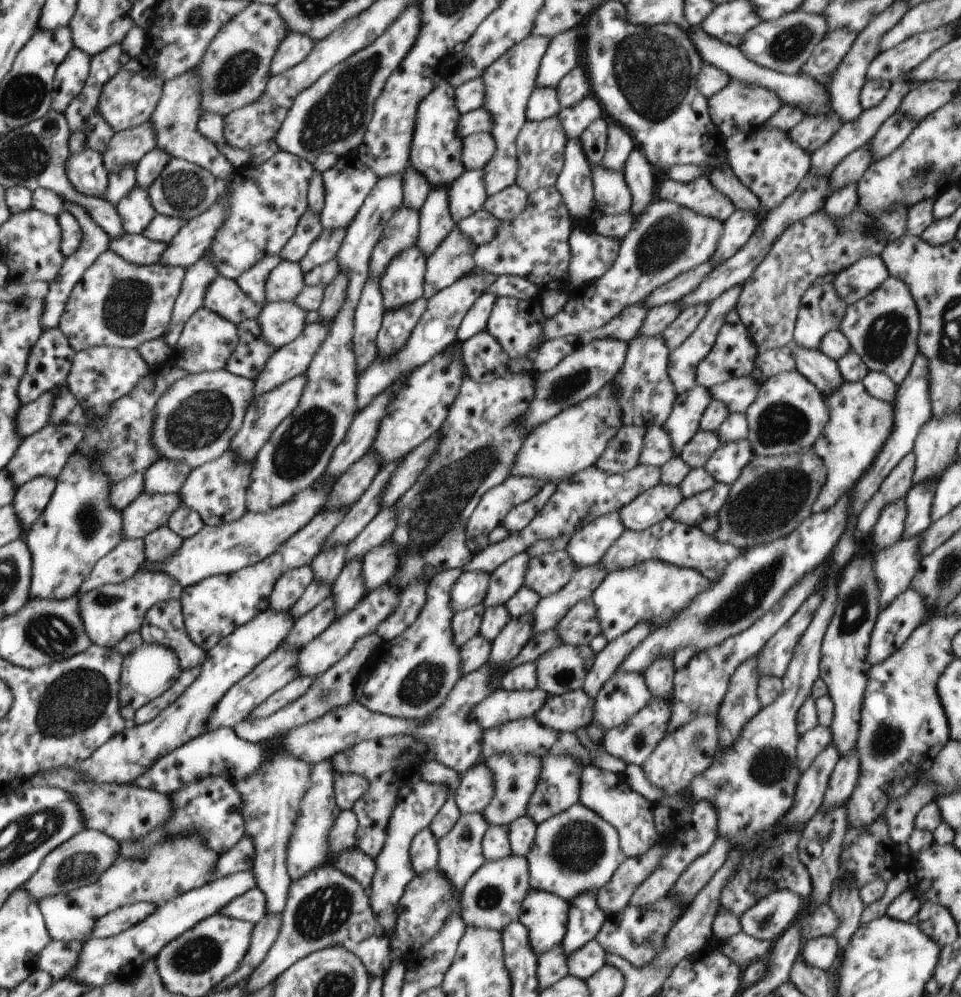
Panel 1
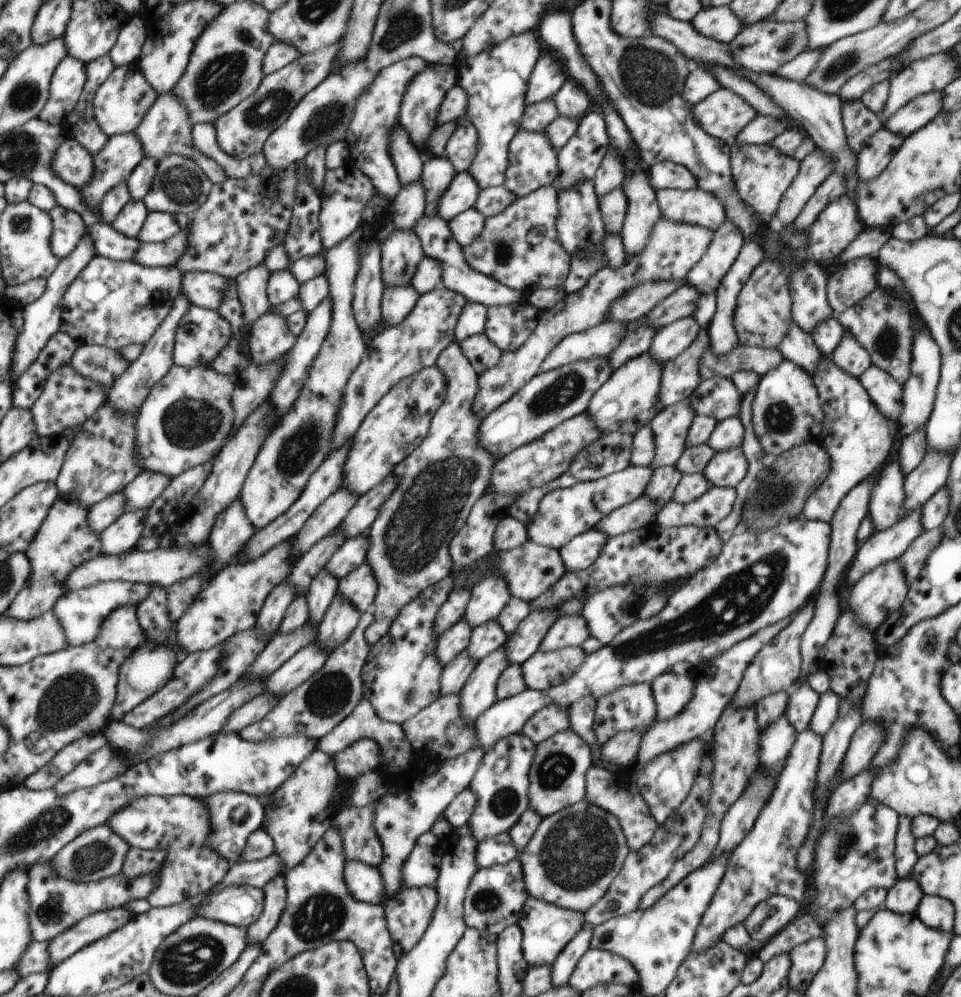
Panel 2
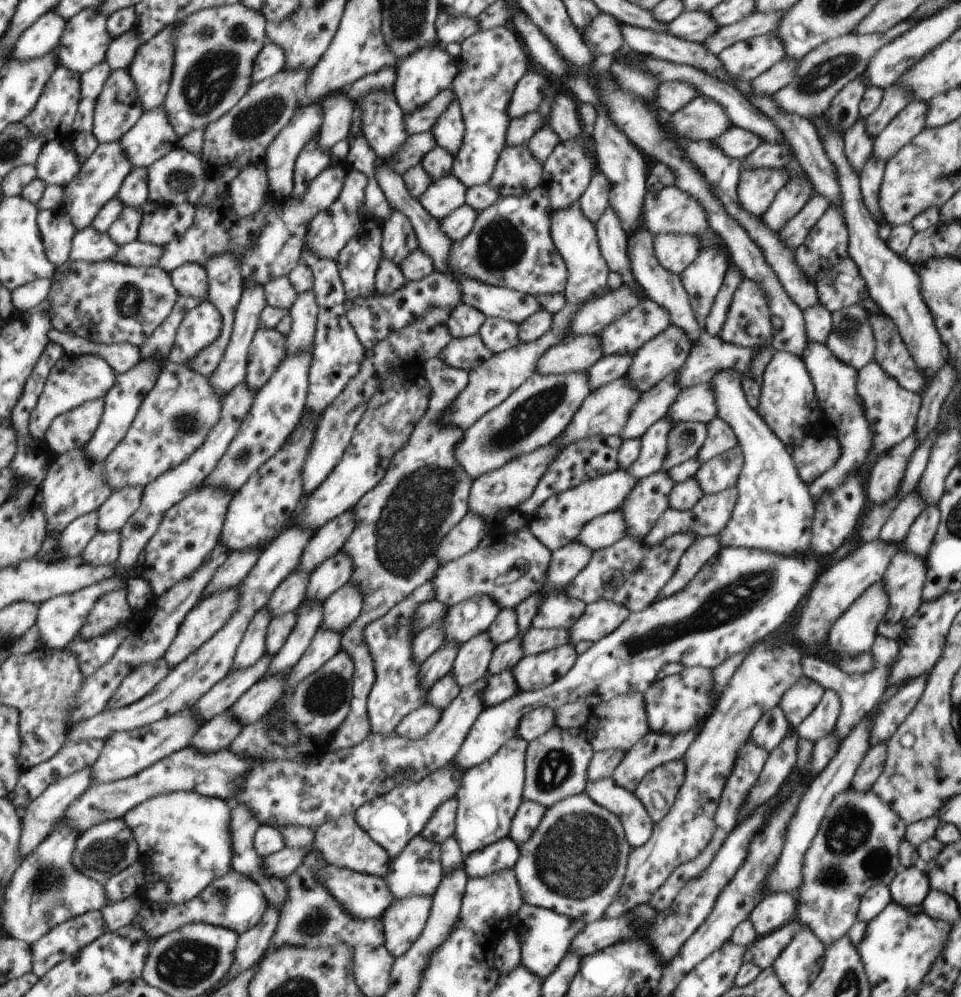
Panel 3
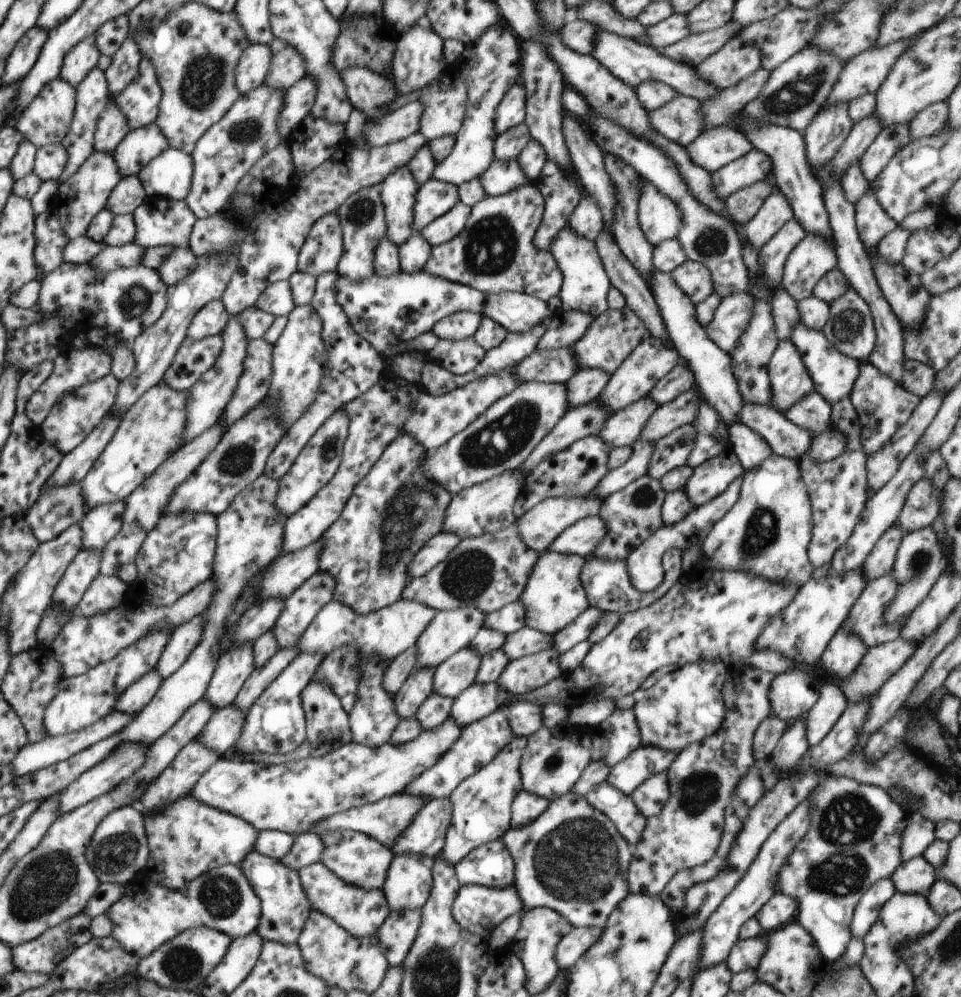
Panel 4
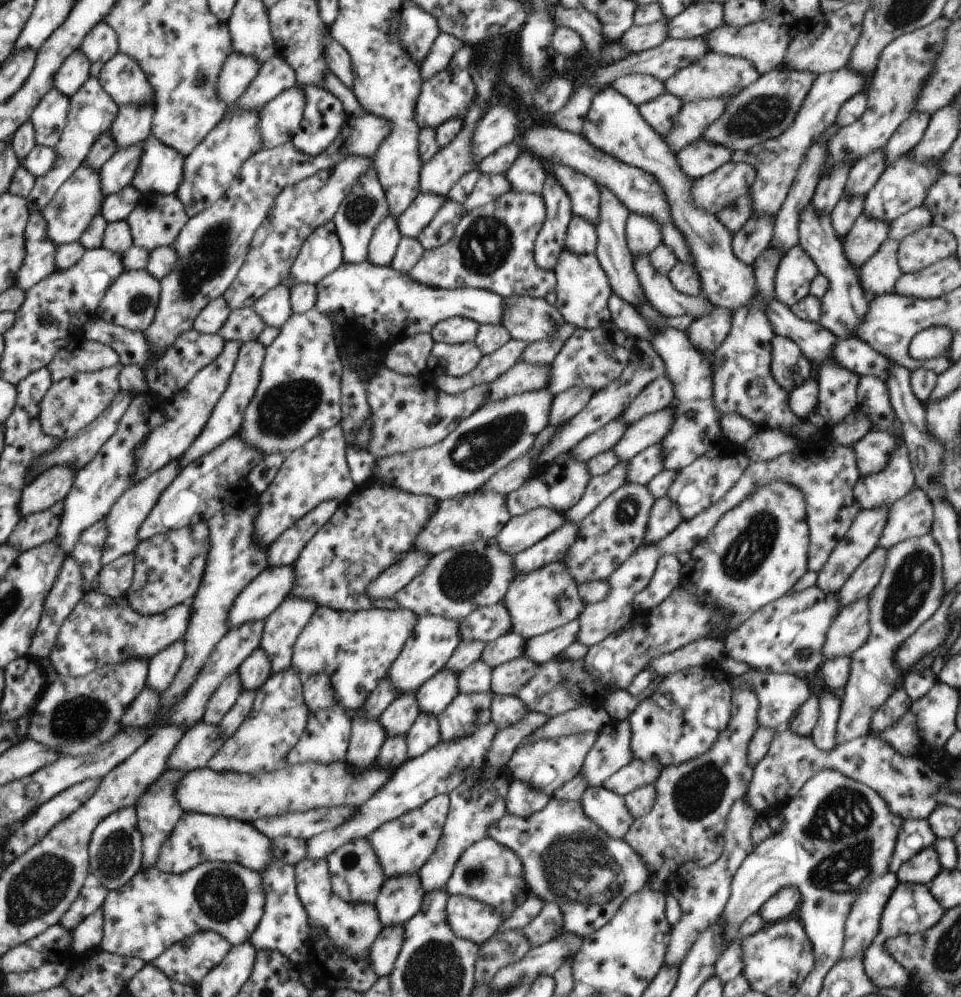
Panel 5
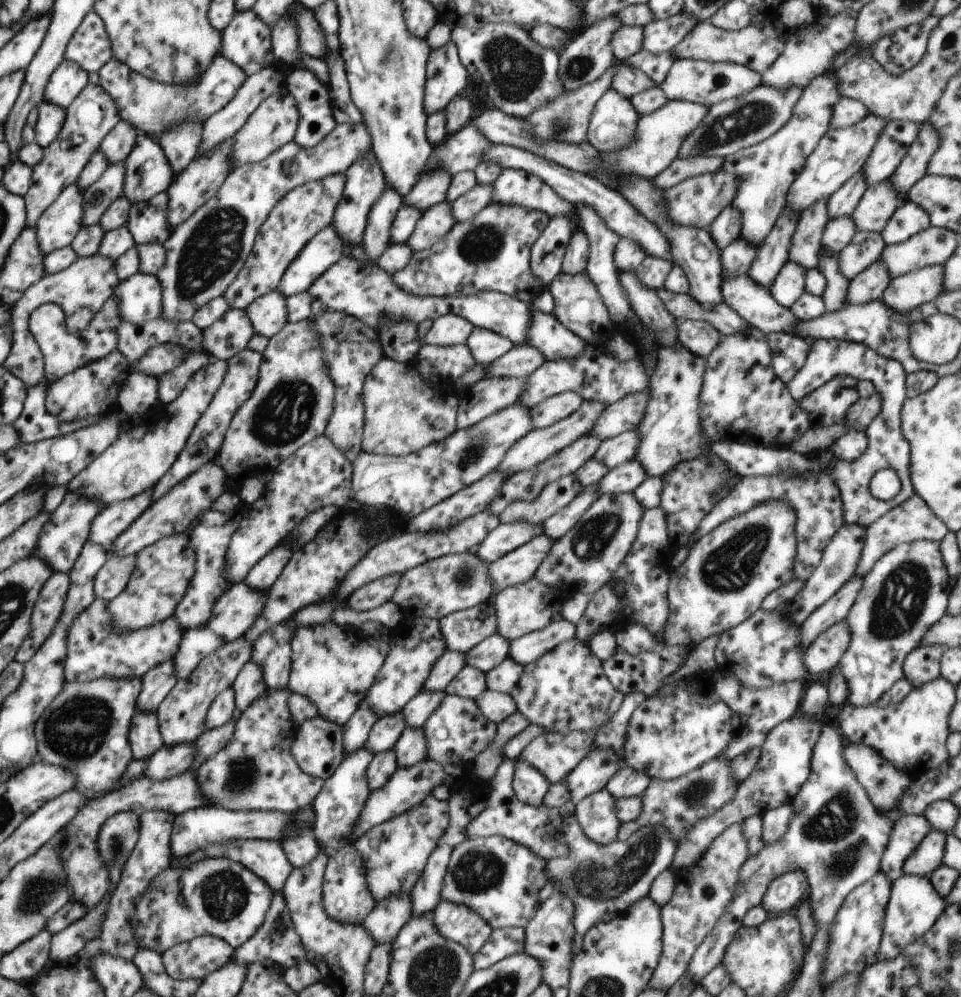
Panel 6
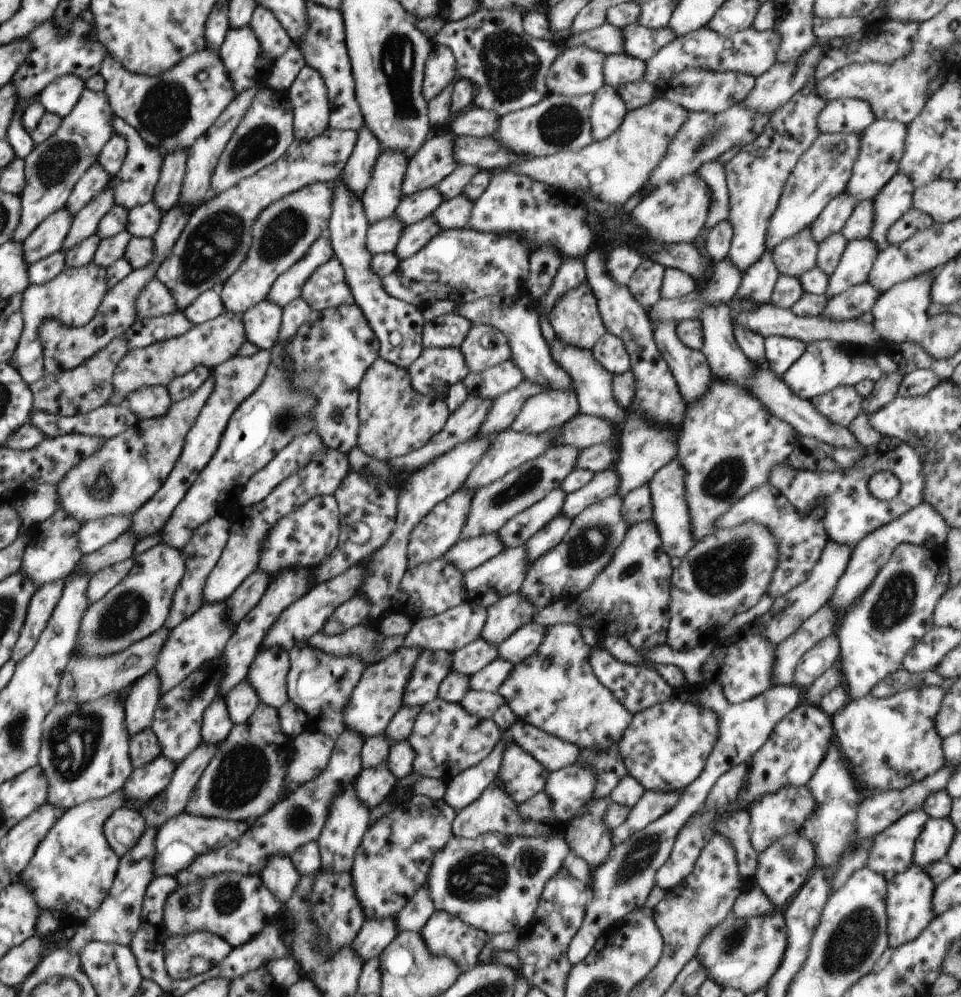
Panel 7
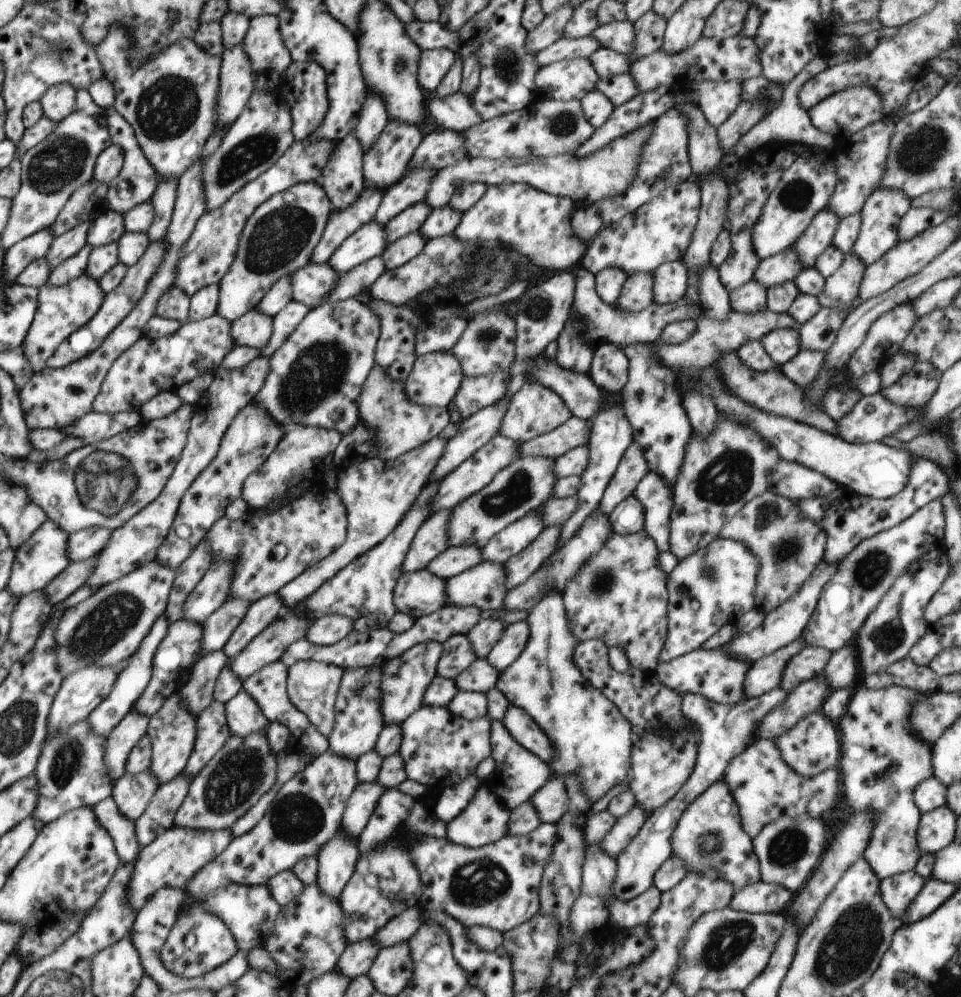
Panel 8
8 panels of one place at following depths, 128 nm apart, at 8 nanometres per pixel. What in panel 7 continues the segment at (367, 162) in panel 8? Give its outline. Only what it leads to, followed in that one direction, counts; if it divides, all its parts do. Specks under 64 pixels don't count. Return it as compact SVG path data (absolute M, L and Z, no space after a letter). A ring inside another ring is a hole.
M381 149L380 158L372 170L372 178L362 194L369 226L392 217L396 212L403 199L401 184L408 161L402 150Z

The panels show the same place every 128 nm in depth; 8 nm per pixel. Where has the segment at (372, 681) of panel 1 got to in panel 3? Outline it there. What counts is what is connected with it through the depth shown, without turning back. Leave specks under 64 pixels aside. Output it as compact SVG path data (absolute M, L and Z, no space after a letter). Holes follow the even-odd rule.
M431 583L422 584L411 596L401 601L395 608L392 608L384 617L373 621L365 630L364 637L369 646L369 654L373 661L373 670L375 673L375 682L371 692L367 697L367 716L371 734L388 735L395 732L400 722L414 710L421 708L425 704L427 693L424 693L419 686L418 672L421 665L416 665L411 656L413 655L413 638L416 635L411 634L411 616L413 611L421 604L432 601L433 589Z

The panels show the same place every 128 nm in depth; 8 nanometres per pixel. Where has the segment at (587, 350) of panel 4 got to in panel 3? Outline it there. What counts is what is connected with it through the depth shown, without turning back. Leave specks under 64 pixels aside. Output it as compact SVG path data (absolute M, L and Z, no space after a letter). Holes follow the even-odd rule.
M646 298L599 333L602 357L635 354L668 326L668 314Z

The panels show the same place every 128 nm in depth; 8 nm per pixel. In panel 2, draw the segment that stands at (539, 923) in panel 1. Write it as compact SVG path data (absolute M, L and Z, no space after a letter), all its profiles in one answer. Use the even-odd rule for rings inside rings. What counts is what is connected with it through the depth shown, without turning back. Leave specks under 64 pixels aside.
M529 897L524 904L517 926L522 930L522 951L529 967L552 967L566 944L585 926L585 914L576 913L558 906L536 901Z

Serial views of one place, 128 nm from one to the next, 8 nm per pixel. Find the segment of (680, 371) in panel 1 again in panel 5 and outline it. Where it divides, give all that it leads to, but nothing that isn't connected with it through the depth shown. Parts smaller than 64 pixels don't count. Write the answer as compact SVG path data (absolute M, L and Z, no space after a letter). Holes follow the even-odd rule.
M622 418L610 421L605 427L589 434L581 440L573 449L572 456L578 458L578 462L586 462L597 454L610 451L624 436L630 424L624 424Z

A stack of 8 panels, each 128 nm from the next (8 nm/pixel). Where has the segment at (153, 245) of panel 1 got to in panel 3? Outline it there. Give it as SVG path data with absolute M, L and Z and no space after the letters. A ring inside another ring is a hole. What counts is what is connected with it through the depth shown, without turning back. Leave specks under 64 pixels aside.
M90 227L76 232L72 240L69 260L75 262L106 261L114 257L119 246L107 233L100 233Z

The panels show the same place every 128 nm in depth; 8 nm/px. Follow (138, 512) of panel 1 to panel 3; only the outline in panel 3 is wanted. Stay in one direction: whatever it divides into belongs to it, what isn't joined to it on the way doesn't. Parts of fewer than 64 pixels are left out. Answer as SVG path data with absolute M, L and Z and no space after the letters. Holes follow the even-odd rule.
M98 532L88 542L81 554L82 560L87 564L98 566L112 565L119 558L120 534Z

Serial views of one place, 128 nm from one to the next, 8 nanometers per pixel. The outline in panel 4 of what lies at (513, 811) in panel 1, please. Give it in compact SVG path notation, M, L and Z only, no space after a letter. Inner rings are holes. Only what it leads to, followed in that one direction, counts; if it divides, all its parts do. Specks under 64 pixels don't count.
M514 737L484 768L463 780L450 795L452 818L443 846L442 858L458 864L471 850L500 840L510 830L512 803L523 791L520 760L527 745L526 737Z

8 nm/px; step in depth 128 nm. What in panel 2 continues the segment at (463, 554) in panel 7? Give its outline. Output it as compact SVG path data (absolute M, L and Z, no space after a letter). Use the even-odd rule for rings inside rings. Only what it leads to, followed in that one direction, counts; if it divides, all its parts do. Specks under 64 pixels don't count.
M629 465L625 470L599 480L585 481L546 494L536 514L526 523L528 539L559 552L574 537L594 529L595 525L610 512L642 497L652 474L649 466Z

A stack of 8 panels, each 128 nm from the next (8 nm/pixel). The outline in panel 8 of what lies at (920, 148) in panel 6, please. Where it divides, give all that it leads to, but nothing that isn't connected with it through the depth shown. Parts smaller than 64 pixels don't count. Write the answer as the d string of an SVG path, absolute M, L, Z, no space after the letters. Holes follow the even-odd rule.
M879 188L870 193L868 200L861 208L862 224L860 234L851 250L854 256L858 256L860 262L864 262L864 266L867 267L870 264L874 264L892 246L896 246L896 243L899 241L898 224L910 207L911 199L902 190L896 190L896 188Z

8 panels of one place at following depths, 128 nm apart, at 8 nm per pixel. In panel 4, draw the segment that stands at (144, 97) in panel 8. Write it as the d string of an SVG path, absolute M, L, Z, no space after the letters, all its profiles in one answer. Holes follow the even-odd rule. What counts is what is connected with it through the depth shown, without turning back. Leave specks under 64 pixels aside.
M128 37L116 51L112 63L104 71L112 95L119 95L132 83L132 80L138 78L140 58L142 58L140 54L139 46L136 46L131 37ZM256 44L247 48L236 66L236 88L241 94L250 93L264 83L272 64L272 48L268 44Z

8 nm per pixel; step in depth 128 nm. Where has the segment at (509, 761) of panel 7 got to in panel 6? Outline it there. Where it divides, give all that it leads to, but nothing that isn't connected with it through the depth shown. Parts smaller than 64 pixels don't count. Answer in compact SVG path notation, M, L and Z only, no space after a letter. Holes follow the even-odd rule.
M516 758L511 786L520 802L536 808L542 806L550 785L534 766Z

